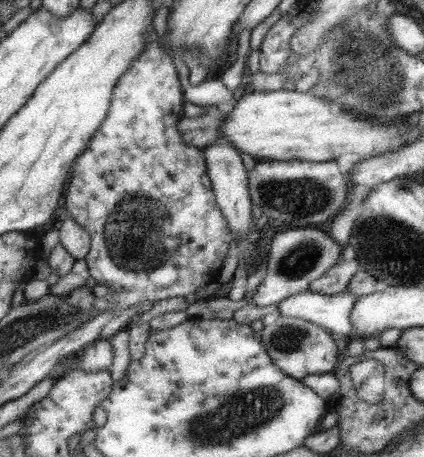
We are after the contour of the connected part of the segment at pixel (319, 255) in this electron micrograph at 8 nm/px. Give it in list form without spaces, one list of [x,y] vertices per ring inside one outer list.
[[[288,228],[278,232],[270,242],[269,256],[264,278],[256,290],[246,295],[251,305],[264,307],[278,303],[286,296],[305,292],[308,283],[335,265],[337,258],[343,253],[340,243],[332,241],[330,234],[315,228]]]

